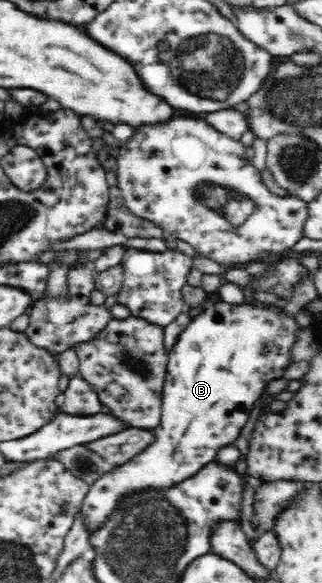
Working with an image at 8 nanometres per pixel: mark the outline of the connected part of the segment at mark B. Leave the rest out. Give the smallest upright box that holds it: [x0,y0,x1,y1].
[81,298,303,527]

